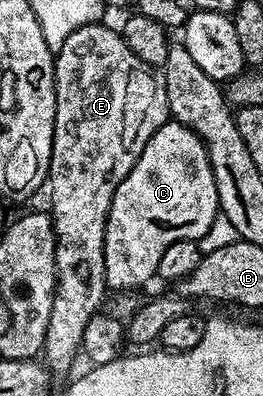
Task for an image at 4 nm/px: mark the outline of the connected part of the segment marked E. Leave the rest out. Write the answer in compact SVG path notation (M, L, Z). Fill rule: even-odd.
M99 22L90 23L89 26L78 28L70 33L66 40L62 41L60 50L55 51L54 65L56 68L56 111L54 112L54 140L52 141L52 151L50 152L50 168L48 169L47 189L52 189L52 207L50 213L52 216L52 227L56 233L56 295L54 296L54 304L50 308L50 324L46 324L46 340L44 341L44 349L42 351L43 365L47 366L53 375L64 374L72 366L76 354L81 353L84 345L84 333L86 333L86 324L90 324L90 320L95 314L101 313L100 305L104 302L104 290L109 289L106 280L106 268L104 267L104 240L106 232L106 220L110 212L110 204L114 200L114 192L118 188L118 184L122 184L122 180L126 180L126 176L130 172L130 168L134 168L134 164L138 160L138 156L142 156L142 148L146 148L146 144L150 140L150 136L154 136L154 132L158 132L158 128L162 128L164 123L169 121L168 101L166 100L166 84L164 83L163 73L157 67L146 64L146 60L138 60L138 56L134 56L134 52L130 52L130 48L126 44L123 33L119 29L111 30L107 24Z

